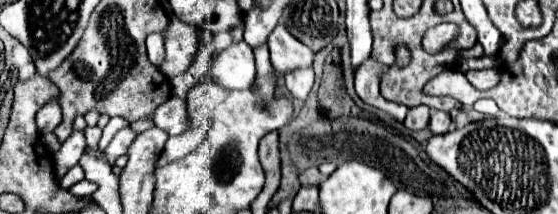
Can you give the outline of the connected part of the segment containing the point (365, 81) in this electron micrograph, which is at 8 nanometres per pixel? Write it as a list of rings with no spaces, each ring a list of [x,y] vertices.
[[[367,59],[355,73],[355,91],[363,103],[389,113],[397,121],[403,121],[407,115],[405,105],[393,105],[393,101],[385,101],[385,97],[379,93],[381,69],[385,69],[385,65],[377,65],[377,61]]]

